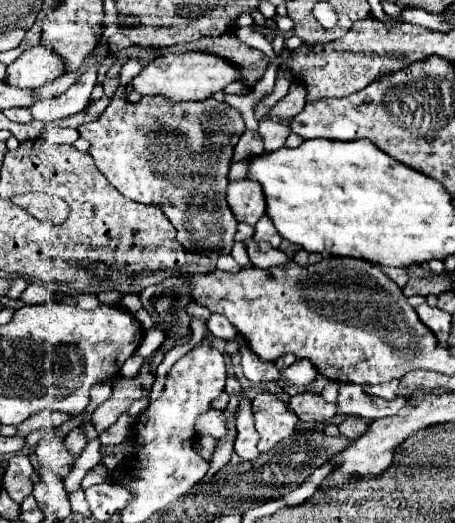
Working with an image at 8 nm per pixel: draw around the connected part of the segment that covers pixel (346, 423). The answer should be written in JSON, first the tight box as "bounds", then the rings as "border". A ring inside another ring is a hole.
{"bounds":[338,417,368,437],"border":[[[342,417],[340,425],[338,425],[340,433],[346,435],[346,437],[360,437],[362,433],[368,431],[368,425],[360,419],[360,417]]]}

